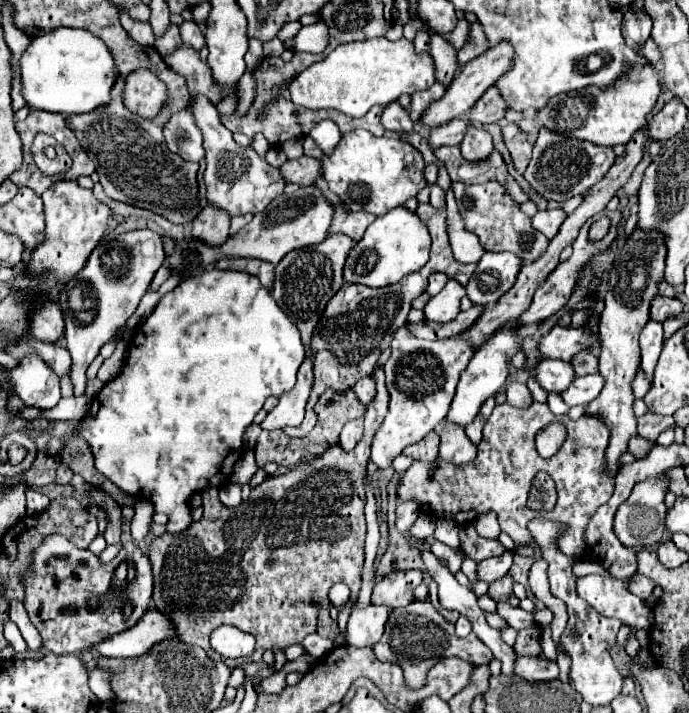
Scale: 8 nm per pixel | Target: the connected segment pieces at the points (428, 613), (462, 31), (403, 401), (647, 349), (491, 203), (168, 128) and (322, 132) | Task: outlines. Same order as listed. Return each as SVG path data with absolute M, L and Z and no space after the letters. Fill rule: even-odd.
M413 600L405 608L395 608L389 614L389 620L385 624L385 634L383 638L373 646L375 656L381 658L383 662L395 662L403 668L405 680L411 688L419 688L423 684L425 672L441 658L457 656L461 660L467 660L475 666L479 664L489 664L491 662L491 652L473 636L473 632L467 638L457 638L455 636L455 626L447 622L429 600Z
M461 20L449 34L441 34L455 50L461 50L463 44L465 44L465 38L467 38L467 20Z
M407 326L397 330L391 348L391 358L385 364L387 390L391 394L389 412L373 436L369 456L369 462L373 462L377 468L389 468L393 458L401 454L405 446L419 442L427 432L445 420L447 406L455 396L461 368L465 368L473 356L469 344L461 344L461 340L417 340L415 336L409 336Z
M649 320L649 324L641 332L639 344L641 344L641 368L645 370L647 378L653 378L653 368L655 368L657 356L661 354L661 348L663 348L663 326L661 326L661 322Z
M453 182L455 200L459 206L459 214L465 220L465 228L473 232L481 246L487 252L513 252L521 256L523 262L533 262L541 252L545 252L549 240L531 226L531 218L521 212L519 204L511 198L511 194L499 182L489 182L487 186L467 186ZM487 188L487 194L483 192Z
M179 110L163 124L163 136L167 148L173 154L179 154L183 160L199 162L205 156L201 130L193 124L193 116L189 110Z
M329 118L321 120L321 122L309 132L309 136L319 144L319 148L321 148L323 152L333 150L333 148L337 146L337 142L341 140L341 132L339 132L337 124L335 124L333 120L329 120Z

